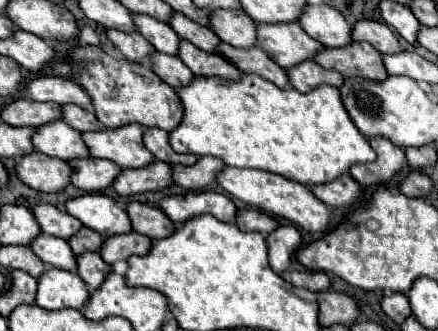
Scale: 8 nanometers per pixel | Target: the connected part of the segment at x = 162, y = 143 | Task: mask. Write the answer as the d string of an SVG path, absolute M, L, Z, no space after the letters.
M146 128L144 130L144 146L154 154L156 160L162 160L166 164L194 164L196 156L192 154L176 154L170 144L168 144L168 134L164 130L158 130L158 128Z

